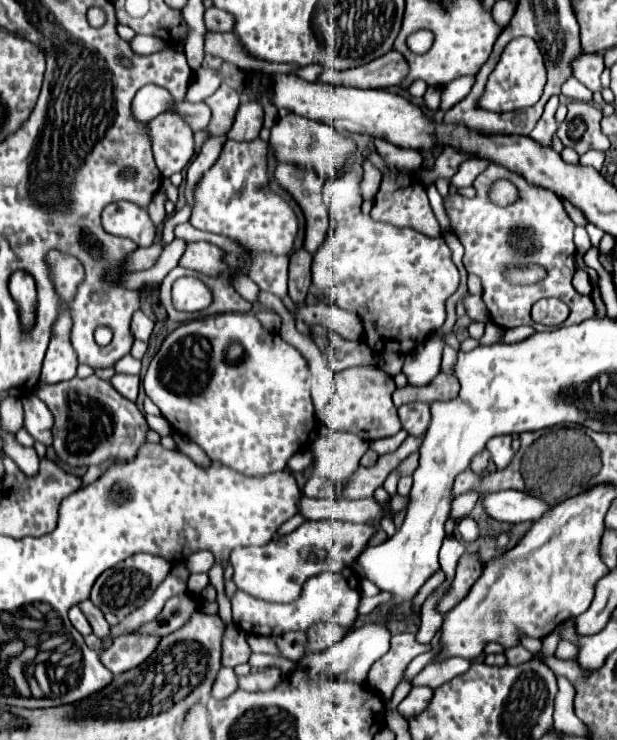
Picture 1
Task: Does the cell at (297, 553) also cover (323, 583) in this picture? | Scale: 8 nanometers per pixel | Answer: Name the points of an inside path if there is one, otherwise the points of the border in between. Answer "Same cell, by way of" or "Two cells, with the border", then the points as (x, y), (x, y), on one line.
Two cells, with the border (267, 602), (278, 604), (295, 603), (302, 595), (304, 584), (312, 576), (317, 576), (327, 571), (340, 573), (341, 569), (346, 568)

